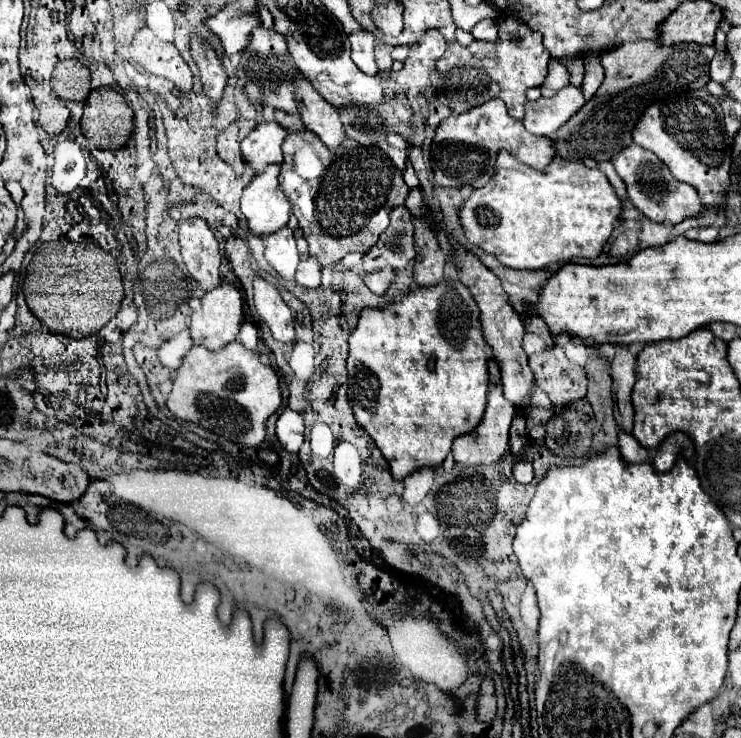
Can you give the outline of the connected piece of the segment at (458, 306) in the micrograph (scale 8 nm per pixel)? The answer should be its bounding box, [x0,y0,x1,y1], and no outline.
[347,278,489,480]

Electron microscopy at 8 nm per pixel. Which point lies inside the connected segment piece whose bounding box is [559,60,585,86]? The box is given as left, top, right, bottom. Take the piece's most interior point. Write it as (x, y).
(575, 67)

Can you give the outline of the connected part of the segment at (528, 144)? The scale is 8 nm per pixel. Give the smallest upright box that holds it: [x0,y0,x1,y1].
[431,100,553,188]

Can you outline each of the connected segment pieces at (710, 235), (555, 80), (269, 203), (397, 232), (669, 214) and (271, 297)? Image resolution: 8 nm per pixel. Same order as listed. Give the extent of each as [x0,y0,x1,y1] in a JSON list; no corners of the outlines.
[[685,226,717,242],[541,60,563,96],[241,164,291,234],[363,204,417,272],[611,144,703,224],[255,276,295,344]]

